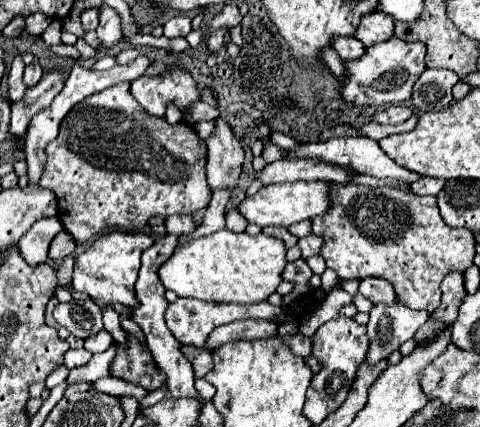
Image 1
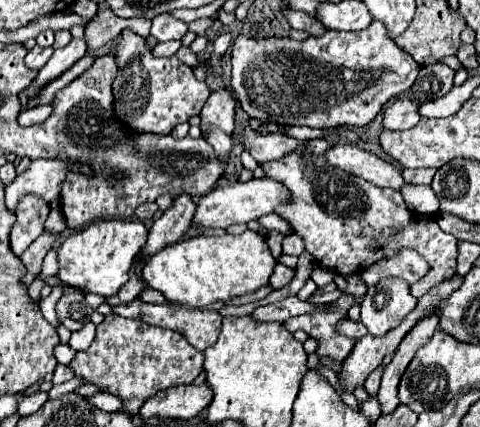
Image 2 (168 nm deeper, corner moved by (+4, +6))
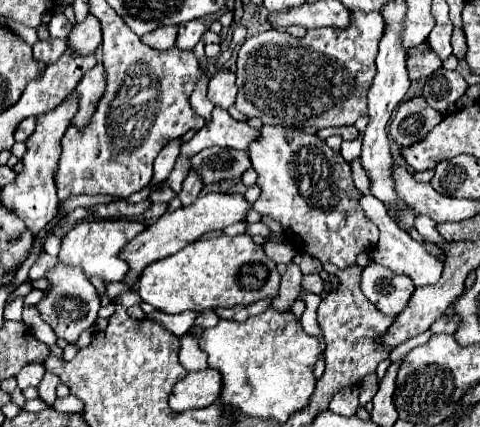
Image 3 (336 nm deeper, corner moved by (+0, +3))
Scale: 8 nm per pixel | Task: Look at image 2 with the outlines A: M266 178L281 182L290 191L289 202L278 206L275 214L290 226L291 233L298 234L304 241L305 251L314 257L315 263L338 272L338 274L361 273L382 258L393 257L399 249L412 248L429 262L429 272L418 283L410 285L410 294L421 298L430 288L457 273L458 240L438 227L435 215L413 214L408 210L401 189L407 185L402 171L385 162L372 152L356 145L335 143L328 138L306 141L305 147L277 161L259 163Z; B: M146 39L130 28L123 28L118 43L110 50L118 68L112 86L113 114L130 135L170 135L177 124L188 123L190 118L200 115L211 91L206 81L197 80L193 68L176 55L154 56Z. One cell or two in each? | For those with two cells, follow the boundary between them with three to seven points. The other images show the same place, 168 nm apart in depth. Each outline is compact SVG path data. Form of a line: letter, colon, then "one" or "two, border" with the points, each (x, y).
A: two, border (335, 145), (325, 153), (326, 159), (332, 165), (380, 187), (400, 191)
B: one

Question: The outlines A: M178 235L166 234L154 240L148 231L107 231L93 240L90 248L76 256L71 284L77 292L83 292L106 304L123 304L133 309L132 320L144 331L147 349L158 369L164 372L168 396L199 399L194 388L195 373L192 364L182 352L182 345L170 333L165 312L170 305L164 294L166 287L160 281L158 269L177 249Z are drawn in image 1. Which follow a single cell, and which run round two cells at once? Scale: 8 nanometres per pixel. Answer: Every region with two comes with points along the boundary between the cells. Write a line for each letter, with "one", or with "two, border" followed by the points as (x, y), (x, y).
A: two, border (155, 242), (141, 254), (137, 278), (134, 281), (134, 294), (138, 303), (133, 309)

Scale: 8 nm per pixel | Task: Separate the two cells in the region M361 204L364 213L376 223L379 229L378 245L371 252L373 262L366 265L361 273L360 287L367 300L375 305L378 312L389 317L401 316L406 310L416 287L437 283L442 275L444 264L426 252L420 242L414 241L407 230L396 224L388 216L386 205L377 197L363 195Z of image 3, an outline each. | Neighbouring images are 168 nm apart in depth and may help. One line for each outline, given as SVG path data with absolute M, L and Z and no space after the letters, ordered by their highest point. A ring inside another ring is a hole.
M365 194L361 197L361 204L366 216L372 219L379 229L378 245L371 252L373 262L377 263L377 265L383 265L397 275L407 275L415 287L437 283L442 275L444 264L435 259L435 257L431 257L430 253L426 252L426 248L420 242L414 241L408 235L407 230L403 230L400 224L396 224L390 219L387 207L380 199Z
M371 262L361 273L360 287L378 312L389 317L401 316L416 287L407 275L397 275L383 265Z

